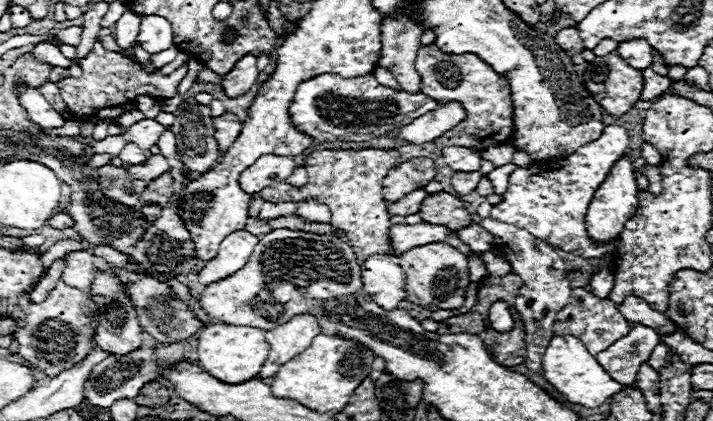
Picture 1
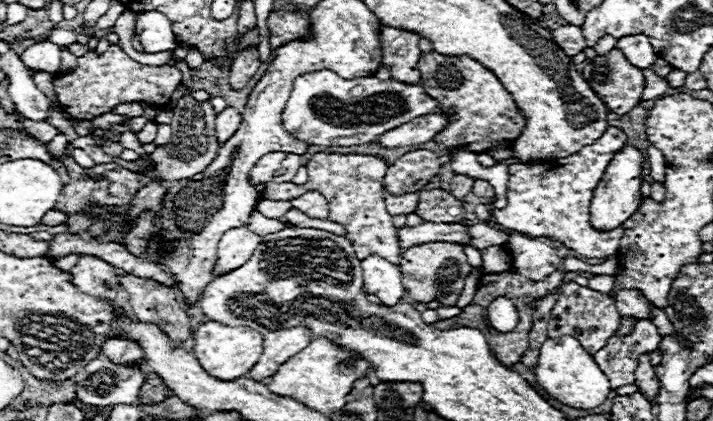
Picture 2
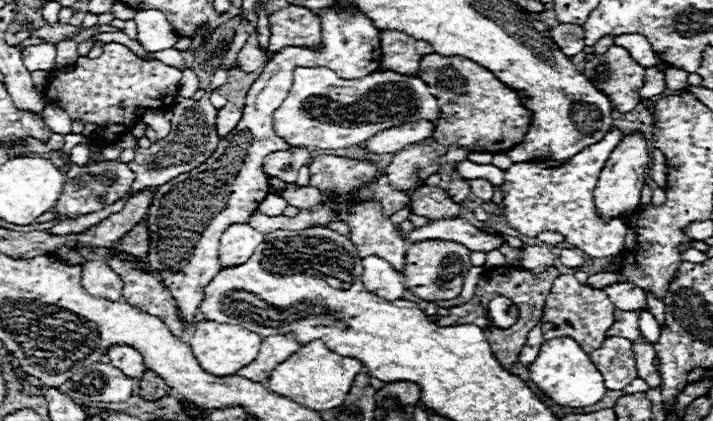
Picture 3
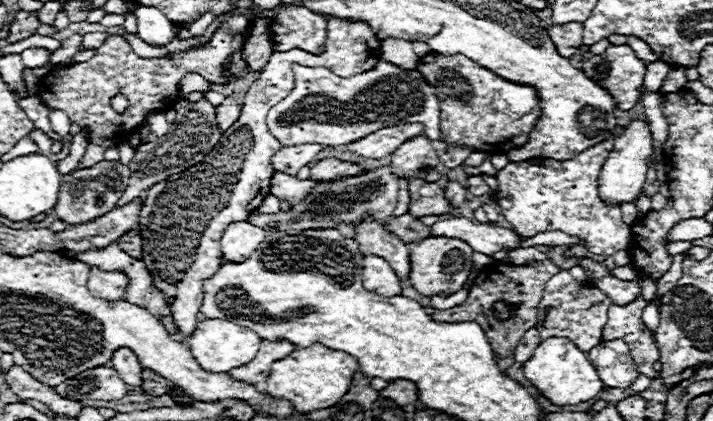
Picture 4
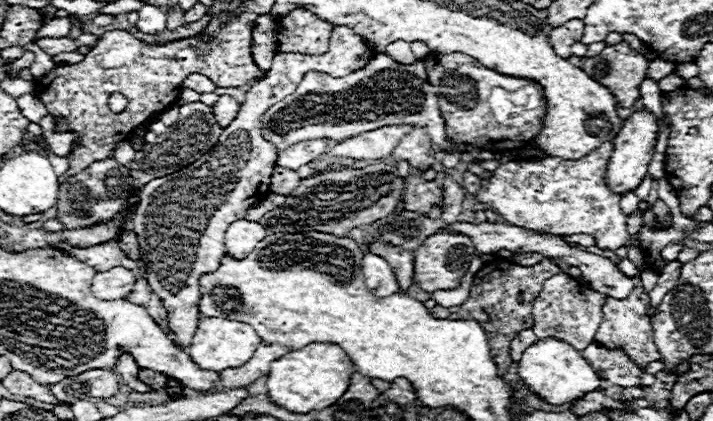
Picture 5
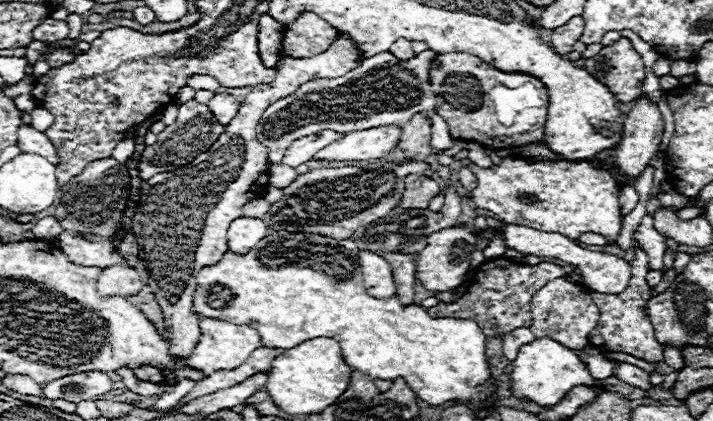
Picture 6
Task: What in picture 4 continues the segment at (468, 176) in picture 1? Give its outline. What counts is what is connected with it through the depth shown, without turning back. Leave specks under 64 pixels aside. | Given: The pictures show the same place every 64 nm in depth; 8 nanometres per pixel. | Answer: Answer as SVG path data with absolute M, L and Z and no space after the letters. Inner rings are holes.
M448 182L448 186L446 186L446 200L454 208L460 208L466 202L466 188L462 184L458 184L458 182Z

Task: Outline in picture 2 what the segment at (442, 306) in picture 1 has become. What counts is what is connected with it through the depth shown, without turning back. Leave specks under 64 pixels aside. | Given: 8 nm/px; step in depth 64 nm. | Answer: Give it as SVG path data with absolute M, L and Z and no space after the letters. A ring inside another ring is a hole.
M428 242L428 244L410 246L402 252L402 258L400 258L404 288L418 302L438 300L444 306L454 304L464 288L464 278L470 274L470 270L472 266L466 260L464 248L452 242Z

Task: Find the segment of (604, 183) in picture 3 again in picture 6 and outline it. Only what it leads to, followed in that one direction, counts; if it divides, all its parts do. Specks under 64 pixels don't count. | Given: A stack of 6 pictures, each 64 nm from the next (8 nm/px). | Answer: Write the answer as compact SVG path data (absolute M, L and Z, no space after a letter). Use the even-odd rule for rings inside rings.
M640 96L624 118L624 136L614 150L614 164L628 178L638 178L660 146L664 122L658 104Z

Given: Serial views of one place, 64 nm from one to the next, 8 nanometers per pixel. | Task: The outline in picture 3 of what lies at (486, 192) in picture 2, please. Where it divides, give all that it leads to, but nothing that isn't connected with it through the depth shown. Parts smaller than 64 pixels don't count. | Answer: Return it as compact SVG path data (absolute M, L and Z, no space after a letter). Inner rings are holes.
M484 178L468 180L468 184L470 184L470 192L472 192L472 194L476 194L478 198L482 198L482 200L490 200L490 198L492 198L492 194L494 194L494 190L492 190L490 182L488 182L488 180L484 180Z

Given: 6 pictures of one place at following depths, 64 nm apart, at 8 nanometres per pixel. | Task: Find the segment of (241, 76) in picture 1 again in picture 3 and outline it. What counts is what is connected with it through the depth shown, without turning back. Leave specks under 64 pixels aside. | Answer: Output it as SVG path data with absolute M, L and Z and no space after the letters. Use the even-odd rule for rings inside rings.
M254 30L248 38L248 42L244 44L244 48L238 54L238 66L244 72L254 72L256 68L260 68L262 64L266 64L270 60L270 54L264 52L258 44L258 30Z

